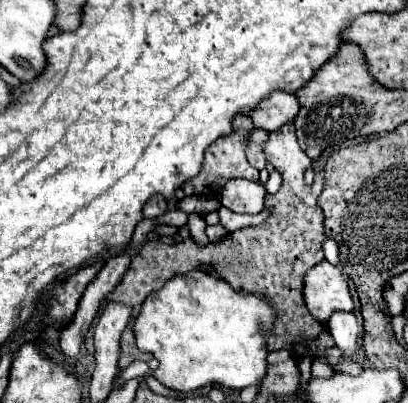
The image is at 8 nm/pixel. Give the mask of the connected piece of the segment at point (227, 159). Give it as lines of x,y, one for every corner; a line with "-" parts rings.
237,116
235,122
233,122
233,134
225,136
225,138
219,138
215,140
207,150
205,150
205,160
203,160
203,166
201,166
201,172
187,180
183,184
183,192
187,196
207,196
207,198
213,198
217,196
217,190
221,190
221,186
225,184
225,180
229,178
247,178
247,180
253,180
257,182
259,180
259,170
253,168
249,162
247,162
247,156
245,156
245,150
247,150
247,140
249,140
249,134
253,132
253,122
249,116

